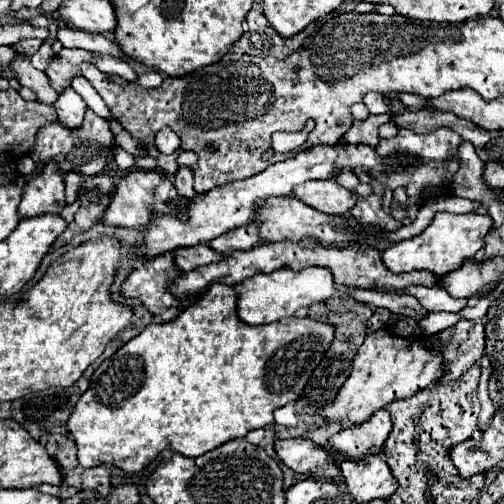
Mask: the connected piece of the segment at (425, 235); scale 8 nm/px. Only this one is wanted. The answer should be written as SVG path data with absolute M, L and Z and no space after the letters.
M440 212L422 234L386 248L382 252L382 262L390 272L428 270L434 274L434 278L444 278L448 272L458 270L462 262L474 258L474 254L484 246L484 238L490 232L490 228L492 228L490 216L478 216L474 212L470 214Z

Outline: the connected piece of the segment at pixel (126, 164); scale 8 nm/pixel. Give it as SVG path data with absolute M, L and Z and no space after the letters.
M116 146L116 152L114 152L114 160L118 164L120 170L128 170L128 168L134 168L134 156L128 154L126 150L122 150L120 146Z

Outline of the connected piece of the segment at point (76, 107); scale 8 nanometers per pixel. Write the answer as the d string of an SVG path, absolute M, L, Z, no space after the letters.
M66 88L58 96L54 108L56 108L56 114L58 114L60 124L70 126L70 130L82 126L82 118L86 114L86 102L72 88Z

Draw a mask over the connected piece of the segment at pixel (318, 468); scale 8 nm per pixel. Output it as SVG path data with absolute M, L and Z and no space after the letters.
M306 438L276 440L274 450L278 458L298 474L324 476L324 478L340 476L340 468L332 460L328 450L314 444L312 440L306 440Z

